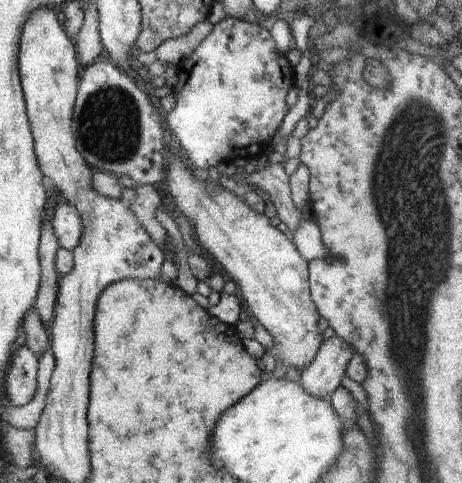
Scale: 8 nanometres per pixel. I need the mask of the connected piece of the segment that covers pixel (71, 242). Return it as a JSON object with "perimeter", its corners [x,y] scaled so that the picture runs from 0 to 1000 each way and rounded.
{"perimeter":[[[126,418],[115,431],[110,466],[130,511],[154,518],[169,505],[175,487],[175,451],[152,420]]]}

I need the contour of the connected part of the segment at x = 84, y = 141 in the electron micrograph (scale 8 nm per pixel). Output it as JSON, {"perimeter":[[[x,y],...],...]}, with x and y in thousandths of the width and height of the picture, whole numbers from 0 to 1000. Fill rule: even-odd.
{"perimeter":[[[208,128],[171,159],[154,248],[162,304],[201,352],[277,364],[297,381],[340,381],[355,369],[355,277],[346,238],[318,195],[242,128]]]}

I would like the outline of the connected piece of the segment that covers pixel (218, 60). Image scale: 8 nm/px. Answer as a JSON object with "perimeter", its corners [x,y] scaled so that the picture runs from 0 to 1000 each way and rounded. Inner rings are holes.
{"perimeter":[[[489,33],[461,54],[455,70],[431,89],[429,97],[407,120],[394,122],[390,133],[383,133],[383,153],[387,166],[374,180],[374,195],[381,201],[381,224],[364,234],[355,259],[368,265],[372,277],[385,288],[392,306],[398,308],[396,329],[400,333],[407,331],[411,340],[416,337],[420,344],[429,344],[429,348],[455,348],[455,344],[470,344],[474,335],[502,335],[515,327],[539,329],[548,335],[565,331],[569,315],[587,300],[597,267],[608,259],[617,236],[628,226],[619,219],[619,195],[641,176],[636,145],[619,118],[602,106],[597,89],[589,72],[584,72],[584,64],[578,64],[571,56],[563,56],[558,48],[543,48],[528,39]]]}

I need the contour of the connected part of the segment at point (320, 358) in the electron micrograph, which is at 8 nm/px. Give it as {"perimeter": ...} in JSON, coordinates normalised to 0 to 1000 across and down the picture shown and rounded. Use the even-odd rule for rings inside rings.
{"perimeter":[[[736,698],[701,702],[677,752],[652,770],[645,791],[671,820],[714,830],[723,807],[740,795],[749,756],[764,733],[760,716]]]}

